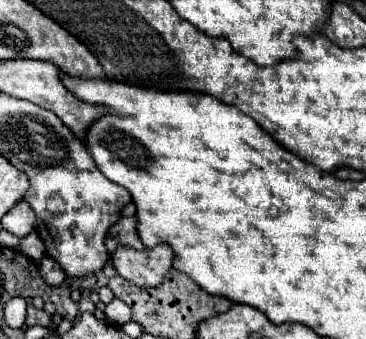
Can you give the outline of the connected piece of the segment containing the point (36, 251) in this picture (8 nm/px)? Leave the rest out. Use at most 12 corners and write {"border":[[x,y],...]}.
{"border":[[37,233],[21,239],[19,251],[33,261],[45,255]]}

